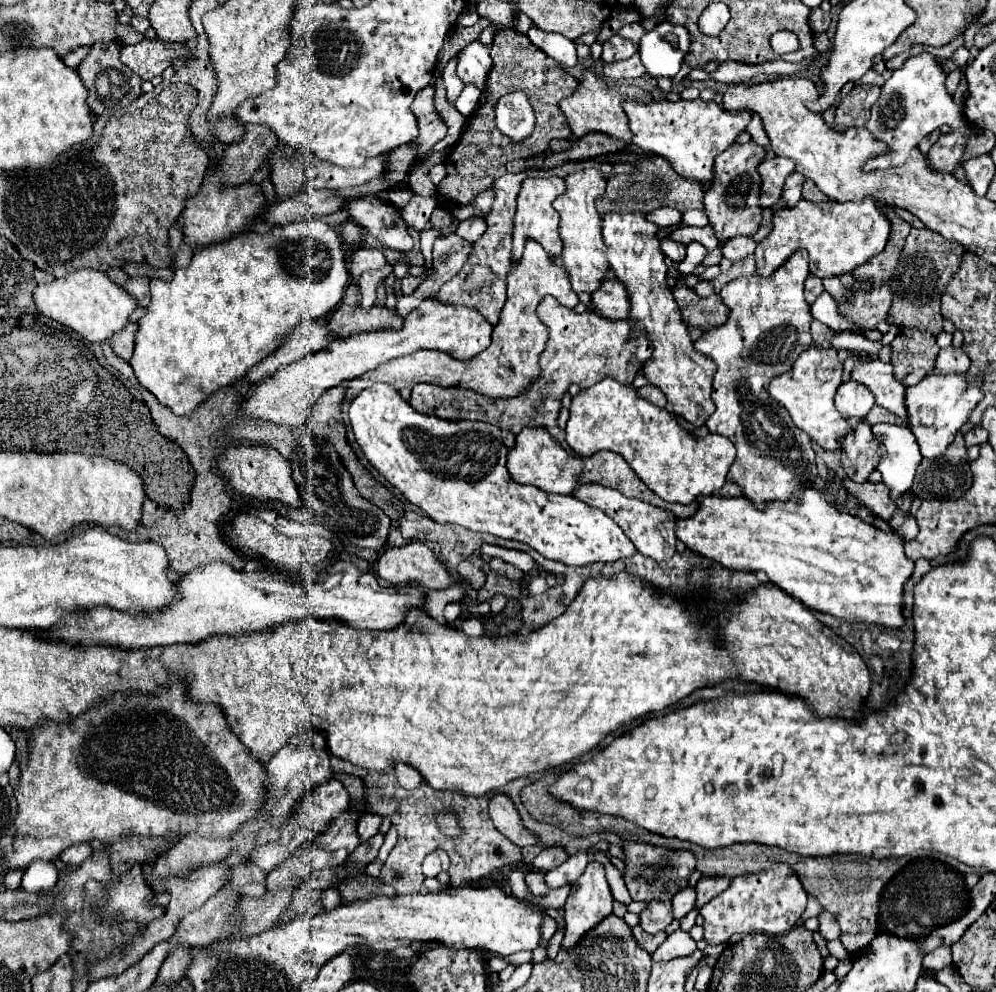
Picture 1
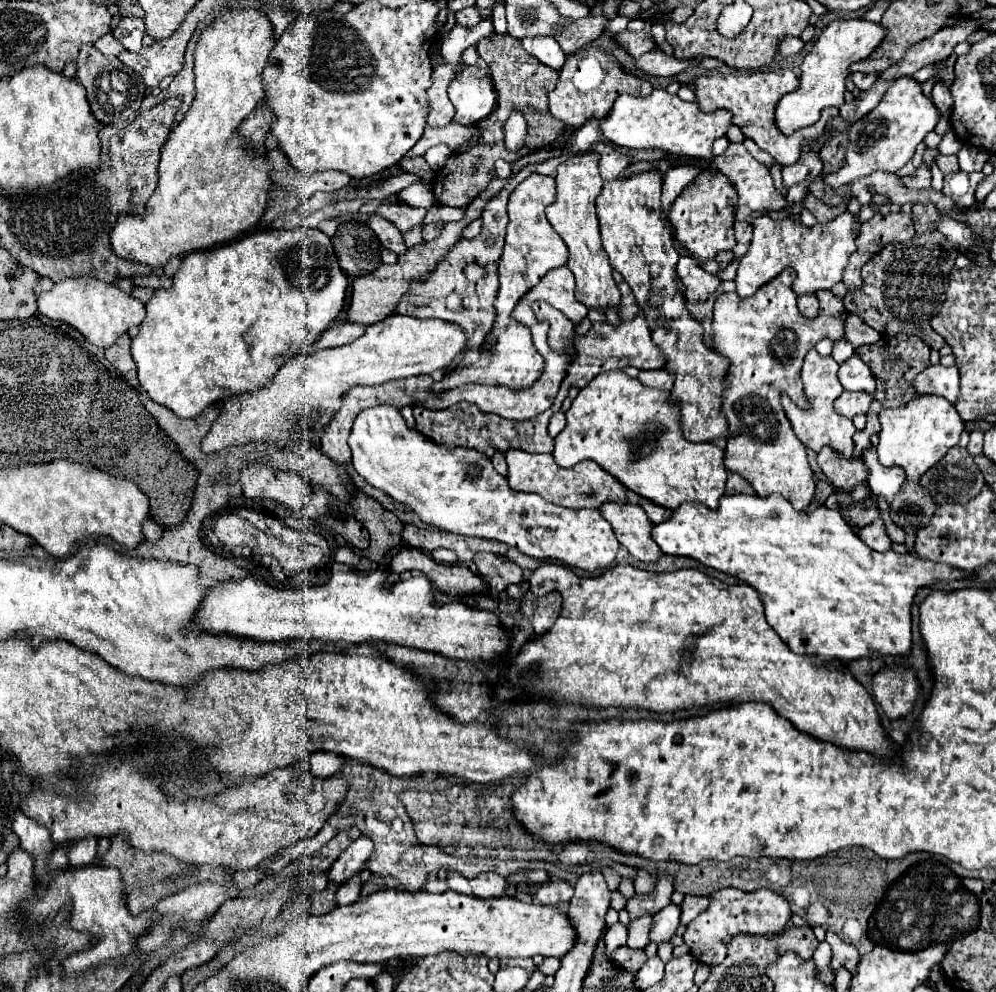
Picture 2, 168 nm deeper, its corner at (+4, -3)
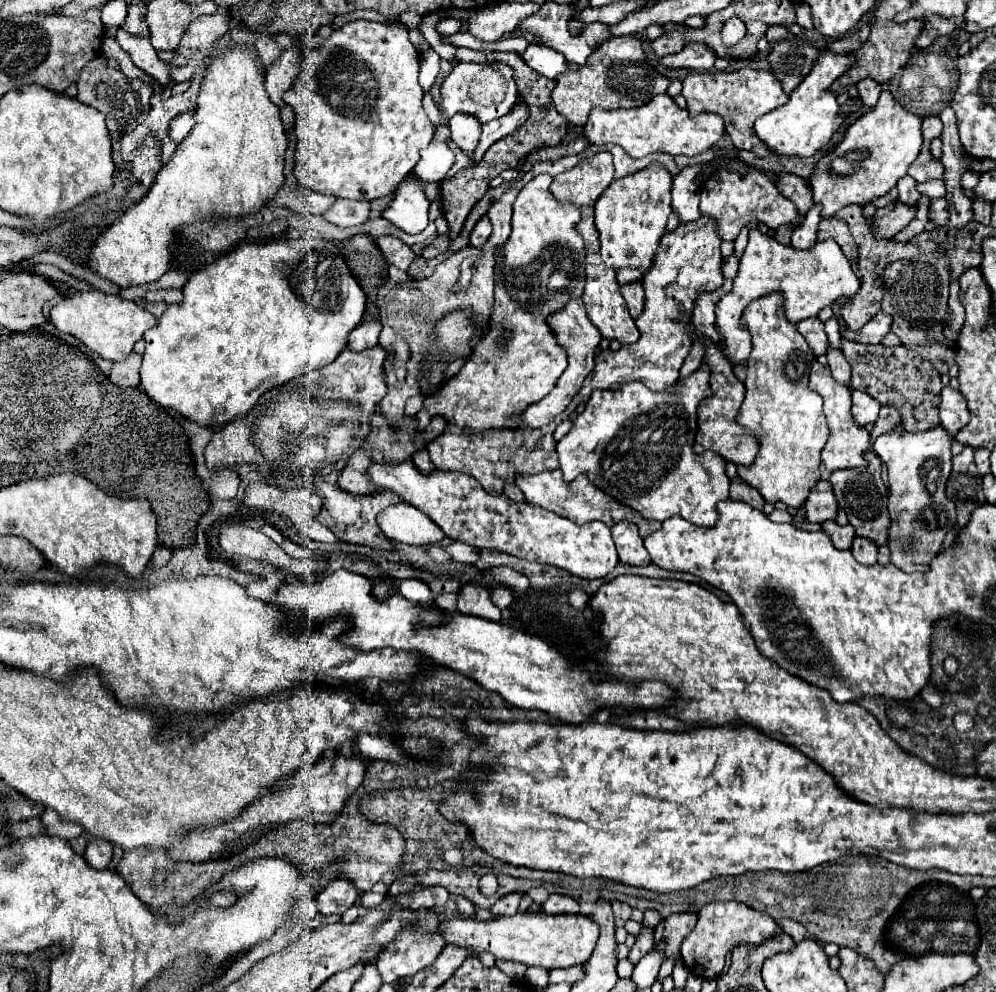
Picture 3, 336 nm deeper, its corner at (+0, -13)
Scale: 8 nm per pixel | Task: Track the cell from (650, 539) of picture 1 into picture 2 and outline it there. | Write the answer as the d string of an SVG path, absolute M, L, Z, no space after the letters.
M602 504L598 508L600 514L612 524L618 542L640 562L658 562L662 558L662 550L654 544L650 536L650 518L646 512L634 504Z

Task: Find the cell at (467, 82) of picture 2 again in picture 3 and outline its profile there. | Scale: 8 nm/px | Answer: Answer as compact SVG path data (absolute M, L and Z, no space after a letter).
M456 114L454 118L450 118L448 122L450 130L452 130L452 140L454 144L464 152L464 154L472 154L478 138L480 138L480 122L474 116L468 114Z

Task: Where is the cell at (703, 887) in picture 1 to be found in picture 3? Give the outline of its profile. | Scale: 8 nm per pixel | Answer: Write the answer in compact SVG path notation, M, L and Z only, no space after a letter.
M670 914L664 920L664 956L666 958L678 958L680 956L680 944L682 940L694 930L696 926L696 914Z

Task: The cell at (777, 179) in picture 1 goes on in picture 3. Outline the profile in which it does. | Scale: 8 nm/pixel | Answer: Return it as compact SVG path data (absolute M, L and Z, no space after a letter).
M746 168L746 170L716 170L700 190L700 214L710 216L718 222L718 236L722 240L734 242L736 236L744 226L750 222L762 222L768 228L778 228L782 224L790 224L796 218L796 206L784 198L778 188L760 172Z

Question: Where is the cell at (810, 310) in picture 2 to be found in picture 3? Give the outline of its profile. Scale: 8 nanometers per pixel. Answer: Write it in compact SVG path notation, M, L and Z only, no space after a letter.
M816 316L798 322L796 328L806 338L806 342L808 342L810 350L814 352L814 356L820 356L820 354L826 352L828 338L826 338L826 332L824 332L824 324Z

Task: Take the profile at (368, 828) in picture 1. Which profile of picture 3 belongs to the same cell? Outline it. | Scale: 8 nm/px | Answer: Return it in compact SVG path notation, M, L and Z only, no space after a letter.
M334 880L318 894L318 912L322 916L342 916L358 900L358 890L348 880Z

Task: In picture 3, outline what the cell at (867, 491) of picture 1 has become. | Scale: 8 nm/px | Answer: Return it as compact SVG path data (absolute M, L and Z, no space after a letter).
M826 520L826 522L822 522L820 524L822 528L822 532L826 532L826 534L830 534L830 540L834 542L834 546L838 548L838 550L848 550L850 548L850 544L852 544L852 540L854 540L854 528L850 526L850 524L846 524L846 526L838 526L834 520Z

